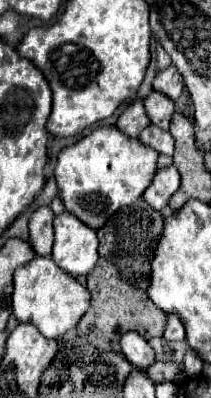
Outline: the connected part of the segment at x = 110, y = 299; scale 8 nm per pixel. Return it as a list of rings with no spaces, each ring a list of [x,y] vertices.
[[[137,200],[135,206],[127,206],[117,210],[99,230],[99,262],[93,268],[91,274],[87,274],[87,288],[91,292],[91,308],[85,312],[77,326],[77,334],[85,336],[97,350],[109,350],[109,352],[119,352],[119,340],[125,332],[139,332],[145,340],[151,340],[155,336],[163,336],[165,324],[167,324],[167,314],[161,312],[153,300],[149,300],[147,288],[151,284],[151,260],[155,256],[155,248],[161,240],[163,234],[163,224],[165,218],[159,210],[151,208],[145,200]]]

